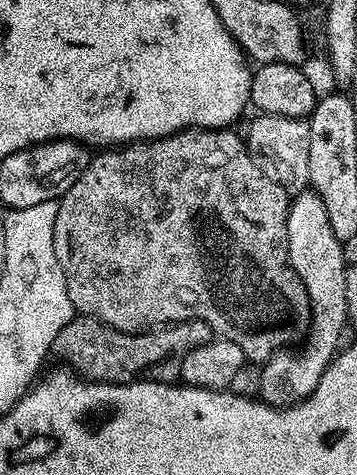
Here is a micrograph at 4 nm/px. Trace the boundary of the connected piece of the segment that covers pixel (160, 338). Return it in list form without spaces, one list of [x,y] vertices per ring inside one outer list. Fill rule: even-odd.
[[[77,315],[58,334],[54,345],[55,355],[60,355],[81,377],[92,382],[107,382],[110,384],[132,384],[136,380],[156,380],[160,384],[170,384],[181,379],[180,371],[184,356],[193,352],[198,346],[208,344],[214,338],[212,328],[201,320],[183,320],[180,324],[161,326],[155,330],[143,332],[123,332],[102,324],[92,316]]]

